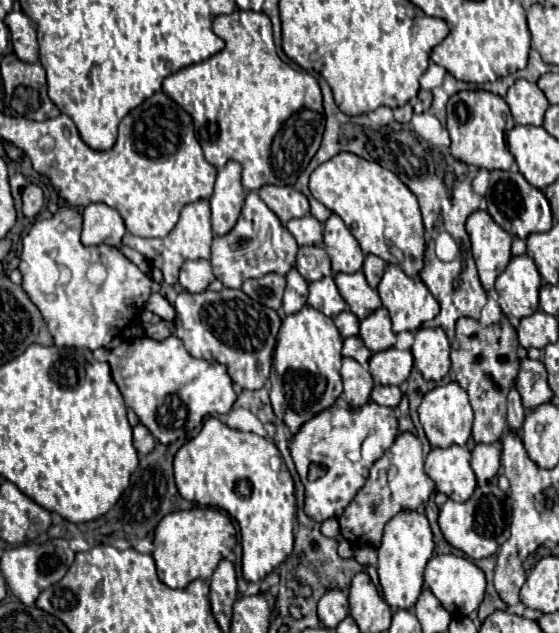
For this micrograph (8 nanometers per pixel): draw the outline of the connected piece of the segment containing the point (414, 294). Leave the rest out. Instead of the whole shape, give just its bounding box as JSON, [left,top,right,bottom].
[377,264,439,332]

